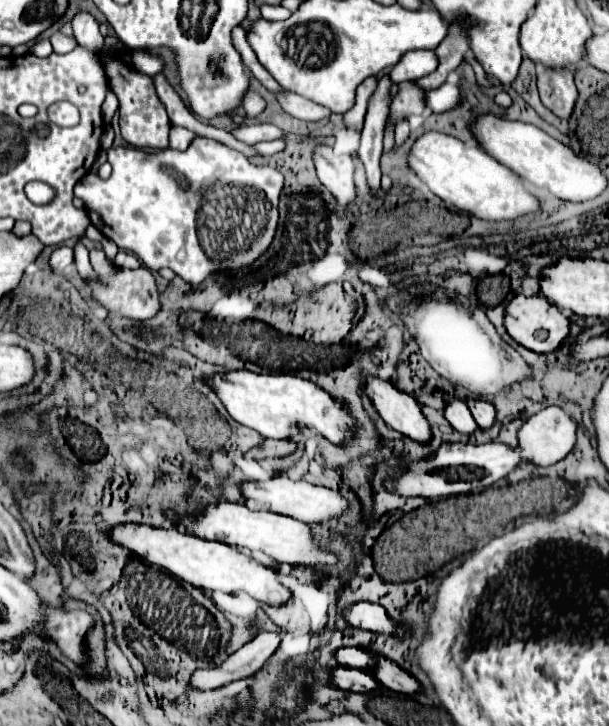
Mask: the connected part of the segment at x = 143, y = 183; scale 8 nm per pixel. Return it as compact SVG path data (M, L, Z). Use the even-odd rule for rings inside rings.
M194 136L186 152L164 152L164 162L142 160L136 148L108 148L108 162L112 164L112 176L102 180L94 174L86 174L74 188L74 196L84 202L84 208L92 224L102 230L118 248L134 252L146 268L158 272L162 268L174 270L182 280L190 284L202 284L210 274L226 270L250 268L272 244L278 228L278 202L284 188L284 176L268 166L254 166L244 154L226 144L208 138ZM162 166L172 166L190 180L190 190L182 192L176 182L160 172Z

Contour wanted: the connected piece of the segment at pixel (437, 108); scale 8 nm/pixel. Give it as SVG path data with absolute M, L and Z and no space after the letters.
M444 82L442 86L438 86L434 90L428 90L426 96L424 96L424 102L426 102L426 108L434 114L448 112L448 110L462 104L460 86L456 82Z

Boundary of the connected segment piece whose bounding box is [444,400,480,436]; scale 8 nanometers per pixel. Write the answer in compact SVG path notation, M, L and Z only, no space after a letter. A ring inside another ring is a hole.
M452 400L448 406L446 406L446 420L460 432L460 434L466 434L466 436L472 436L478 428L476 420L472 418L466 402L462 400Z

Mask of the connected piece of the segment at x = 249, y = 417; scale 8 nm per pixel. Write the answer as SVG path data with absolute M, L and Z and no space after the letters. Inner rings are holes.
M232 370L222 376L210 378L208 384L218 392L220 400L224 402L226 410L236 422L260 432L264 438L288 440L292 436L294 426L306 426L318 430L332 444L344 446L356 440L356 432L360 430L360 422L356 420L356 416L344 400L332 398L318 384L300 376L254 374L248 370Z

